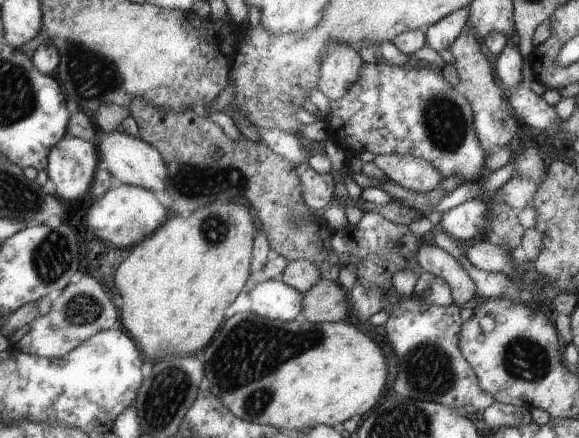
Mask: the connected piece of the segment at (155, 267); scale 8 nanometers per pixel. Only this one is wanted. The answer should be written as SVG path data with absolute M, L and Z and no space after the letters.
M231 201L213 202L189 215L171 216L150 237L129 250L127 259L115 273L115 285L123 299L123 329L148 359L194 355L215 337L223 325L223 311L249 280L249 263L255 237L255 223L251 211Z

